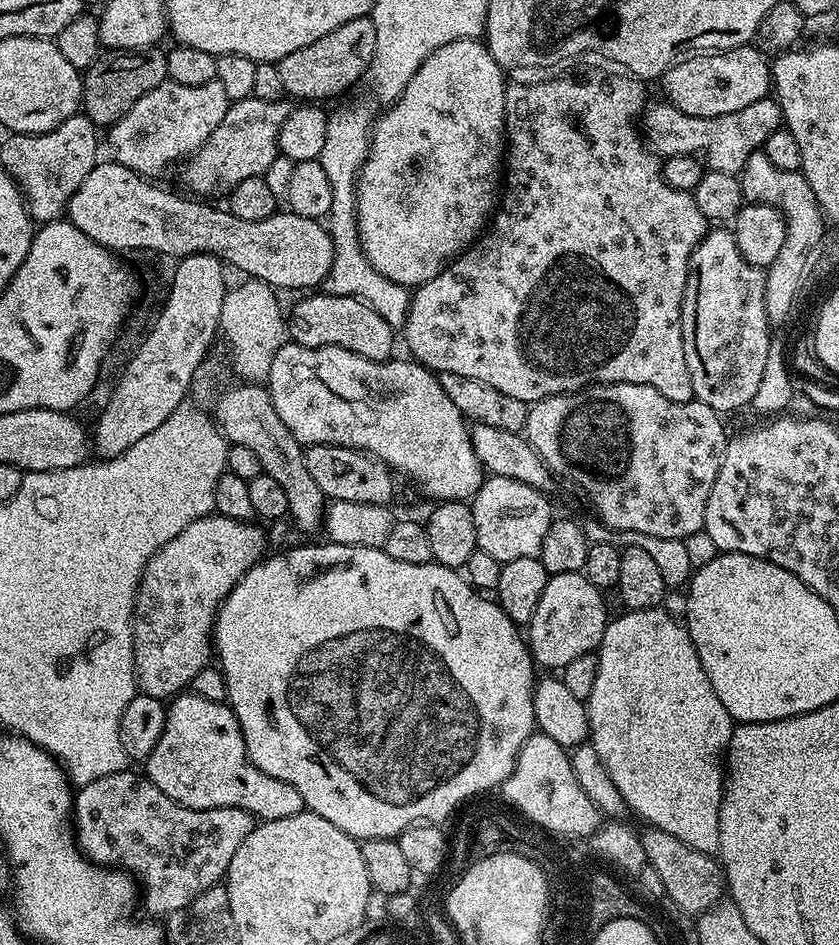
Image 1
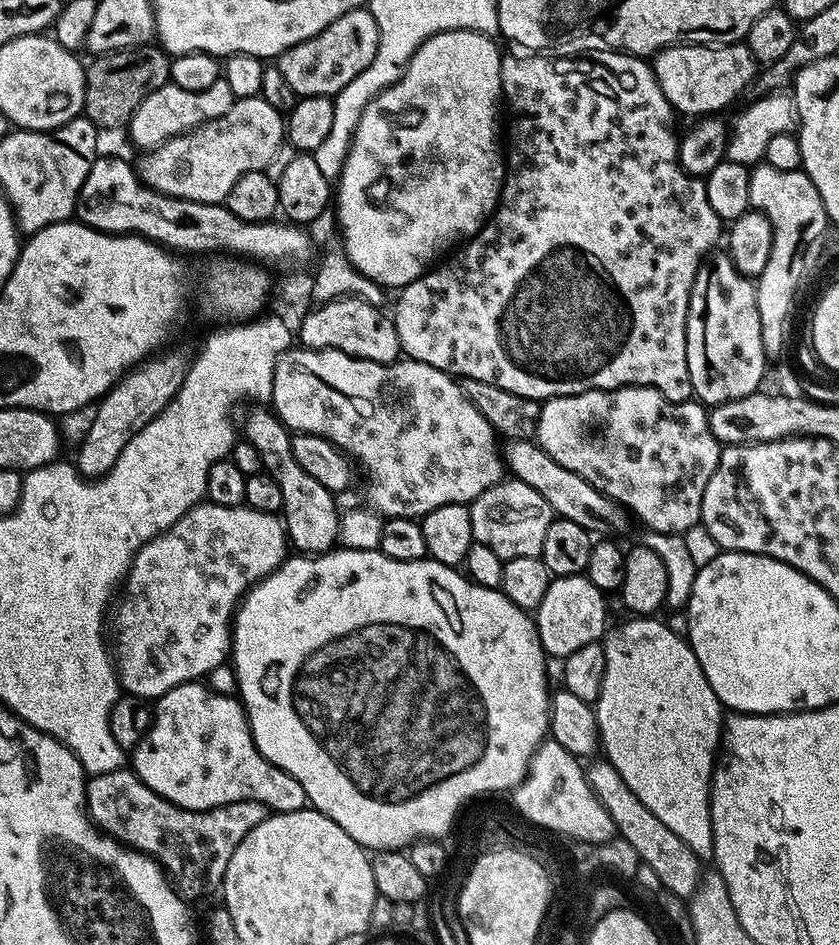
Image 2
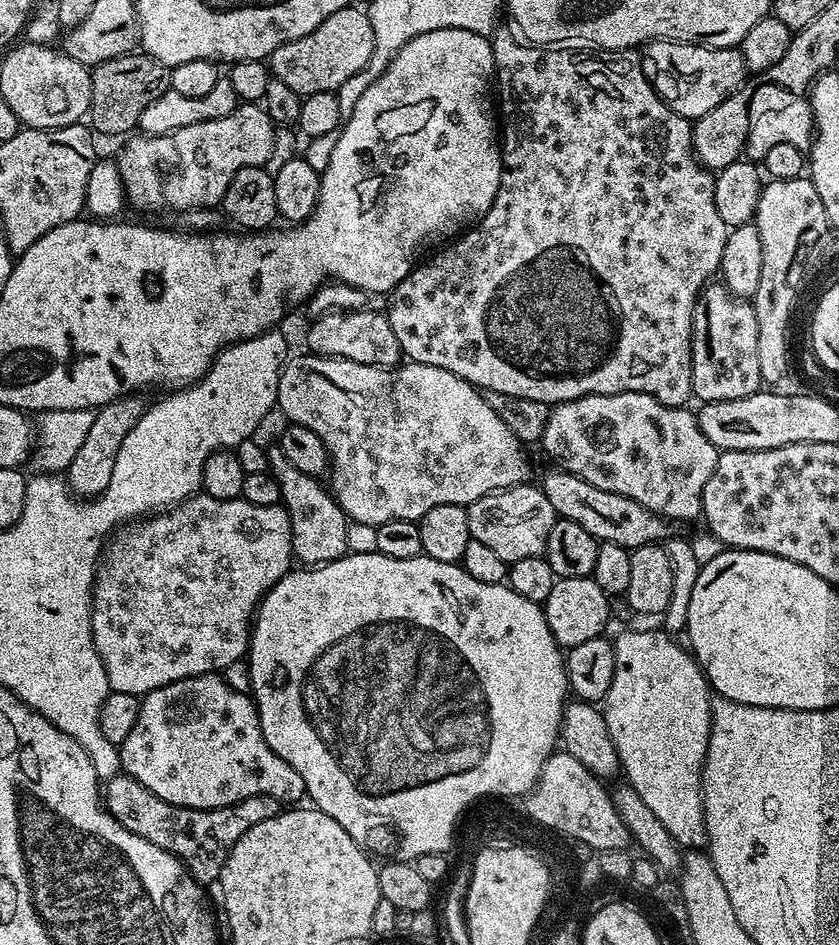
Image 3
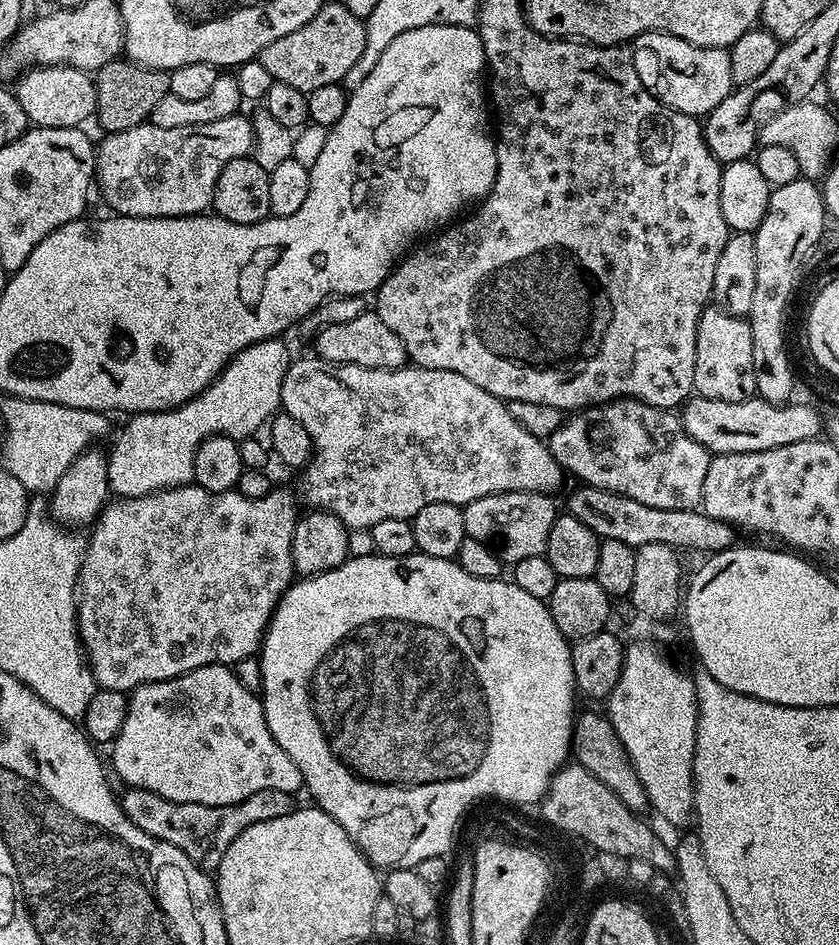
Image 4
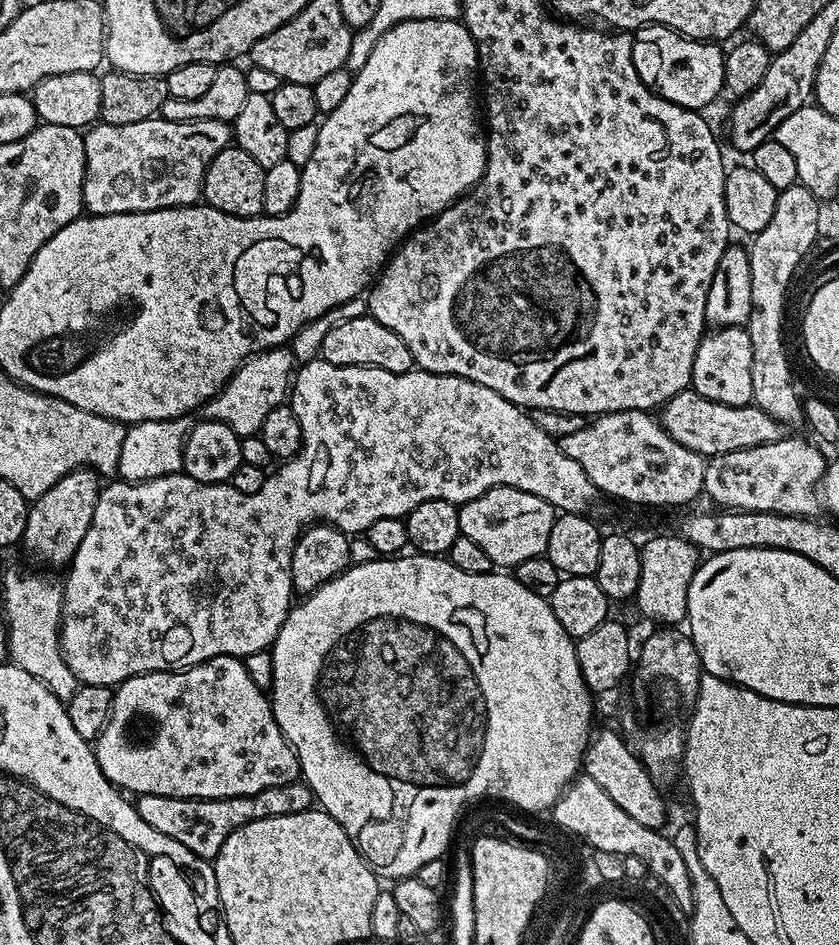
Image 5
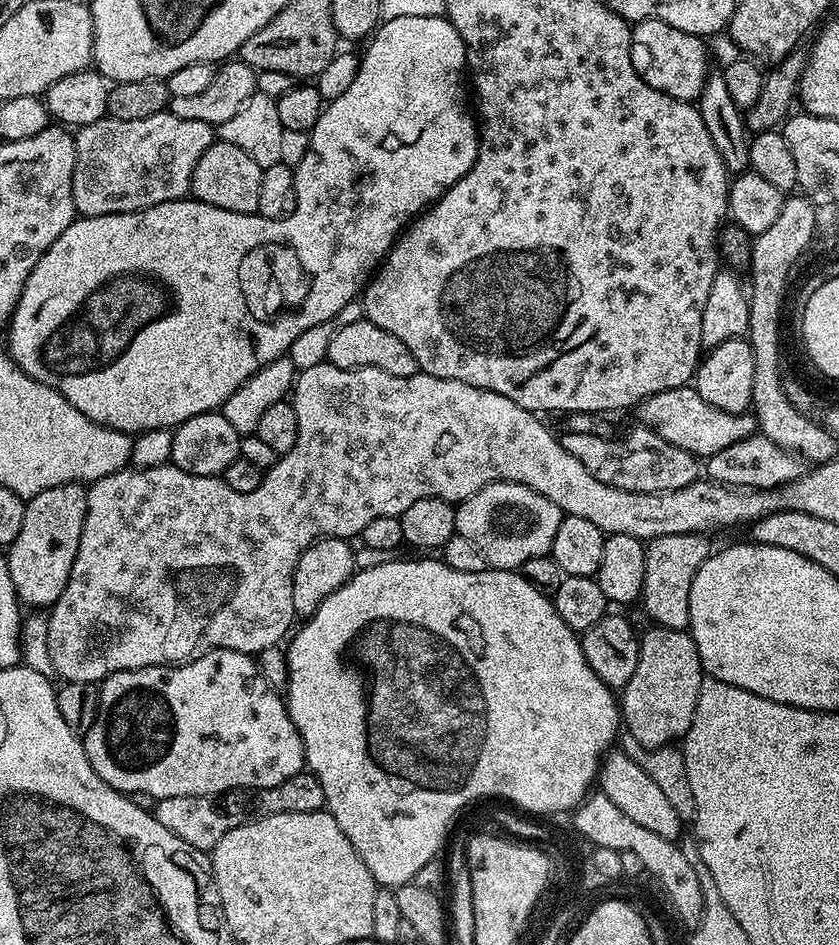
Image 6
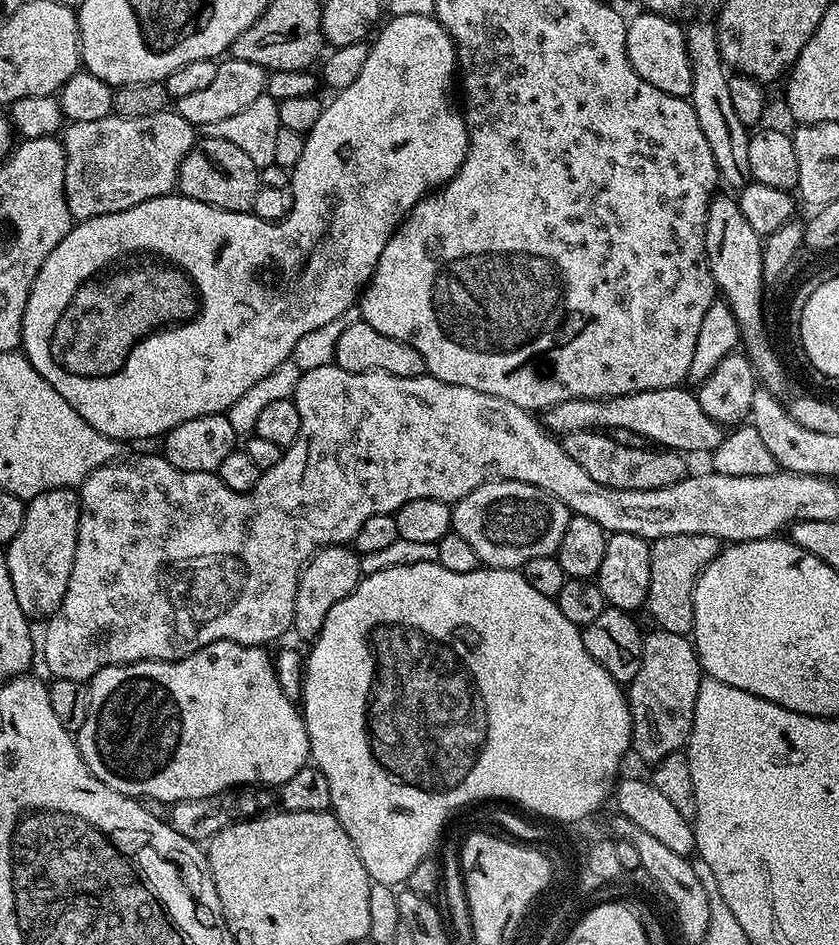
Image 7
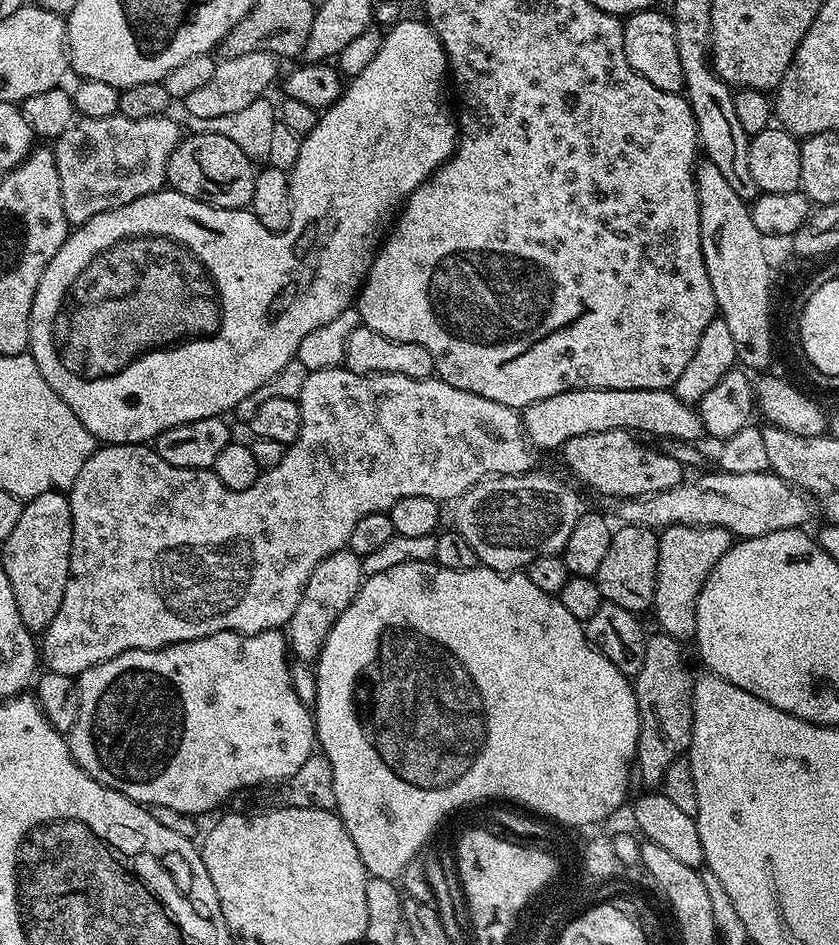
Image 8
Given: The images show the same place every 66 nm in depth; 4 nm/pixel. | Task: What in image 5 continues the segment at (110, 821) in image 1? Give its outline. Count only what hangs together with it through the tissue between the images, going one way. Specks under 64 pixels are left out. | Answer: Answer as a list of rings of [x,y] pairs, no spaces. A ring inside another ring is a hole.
[[[297,778],[289,784],[258,790],[258,794],[253,796],[231,796],[225,800],[183,800],[177,796],[146,794],[137,795],[134,803],[138,814],[142,814],[142,822],[154,826],[158,834],[166,834],[166,838],[174,838],[174,842],[182,842],[182,846],[186,846],[186,850],[194,850],[196,856],[212,862],[222,850],[222,842],[226,842],[235,828],[246,826],[249,820],[302,814],[313,807],[314,797],[310,786]]]

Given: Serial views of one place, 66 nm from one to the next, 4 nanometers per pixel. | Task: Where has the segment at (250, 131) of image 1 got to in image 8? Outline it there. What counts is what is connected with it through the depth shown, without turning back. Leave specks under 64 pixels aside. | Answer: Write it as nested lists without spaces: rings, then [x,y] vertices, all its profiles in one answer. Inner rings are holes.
[[[117,114],[93,120],[80,118],[55,140],[58,182],[62,182],[62,210],[66,210],[69,225],[79,226],[106,210],[126,206],[126,202],[134,202],[134,198],[159,192],[165,187],[170,154],[174,154],[182,139],[181,125],[176,125],[170,117],[171,115],[165,114],[135,120]]]

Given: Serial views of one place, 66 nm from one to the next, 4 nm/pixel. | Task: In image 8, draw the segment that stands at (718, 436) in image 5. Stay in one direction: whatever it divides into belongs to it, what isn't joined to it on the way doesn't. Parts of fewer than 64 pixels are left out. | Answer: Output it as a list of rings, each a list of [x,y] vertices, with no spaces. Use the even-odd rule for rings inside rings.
[[[575,388],[574,390],[566,390],[562,394],[554,394],[554,398],[542,398],[538,402],[534,402],[530,406],[526,406],[524,409],[522,409],[522,419],[524,421],[524,433],[528,436],[528,442],[532,445],[533,449],[541,450],[540,448],[556,448],[556,450],[563,449],[564,444],[566,442],[570,442],[570,438],[582,438],[583,436],[593,436],[594,434],[598,434],[599,432],[605,432],[606,430],[618,430],[619,428],[623,430],[623,432],[630,432],[633,434],[641,434],[640,432],[645,432],[648,436],[665,436],[668,440],[692,440],[688,442],[696,442],[696,439],[699,438],[699,436],[703,437],[705,435],[704,427],[702,426],[702,422],[700,421],[700,414],[699,411],[693,405],[687,404],[686,402],[682,402],[679,400],[676,396],[675,391],[669,390],[667,388],[663,388],[662,390],[606,390],[605,388]]]

